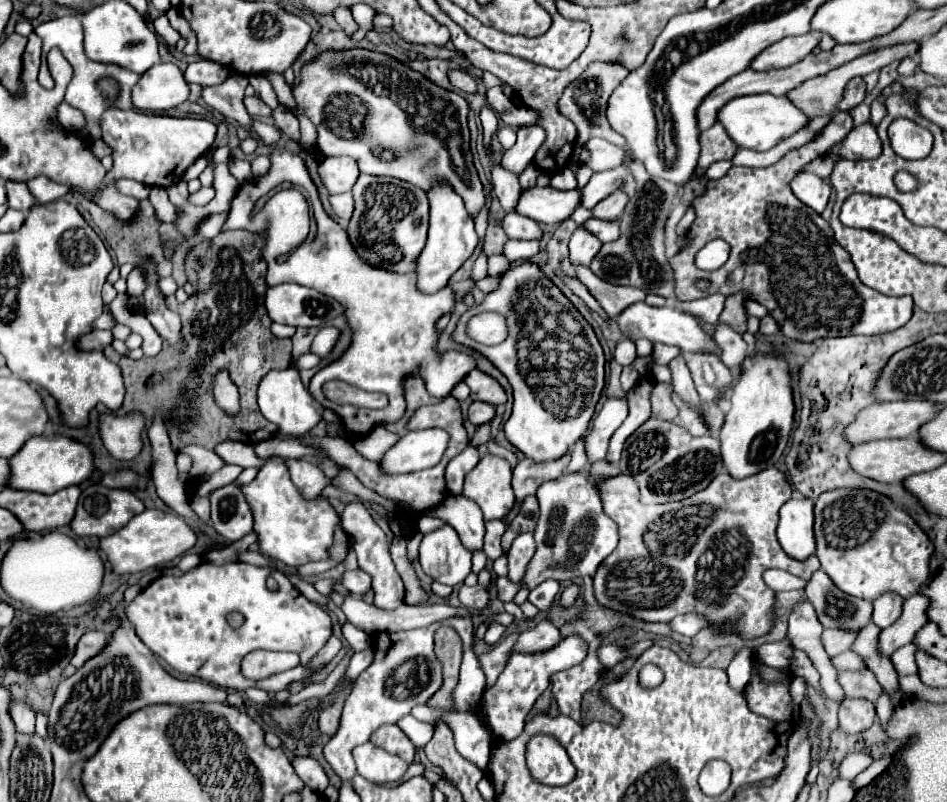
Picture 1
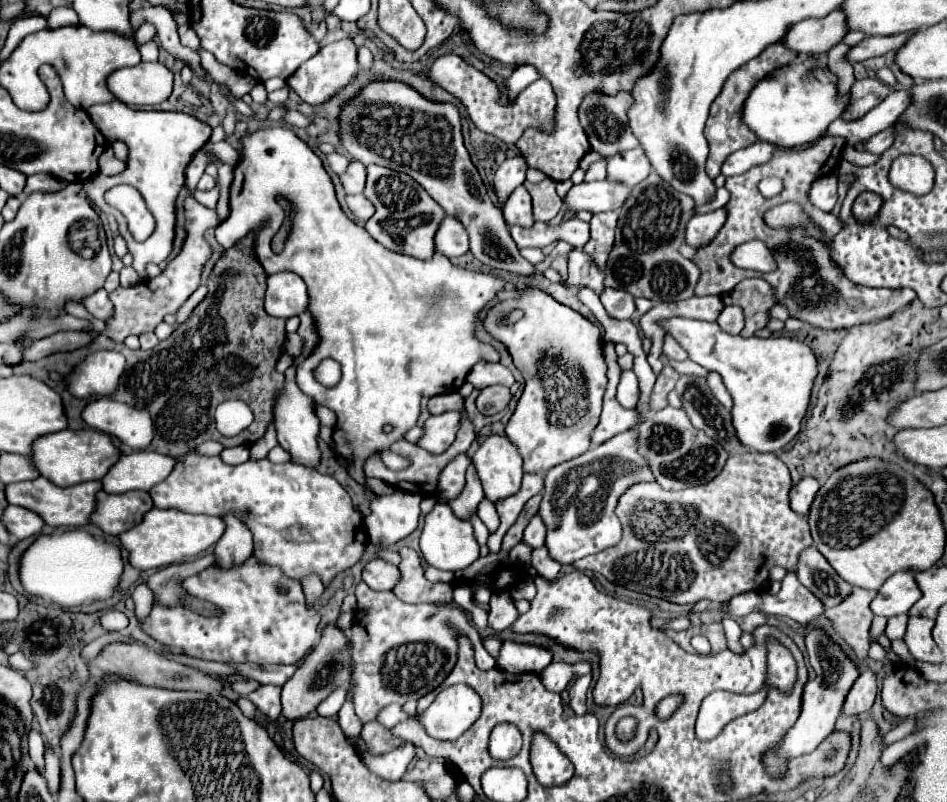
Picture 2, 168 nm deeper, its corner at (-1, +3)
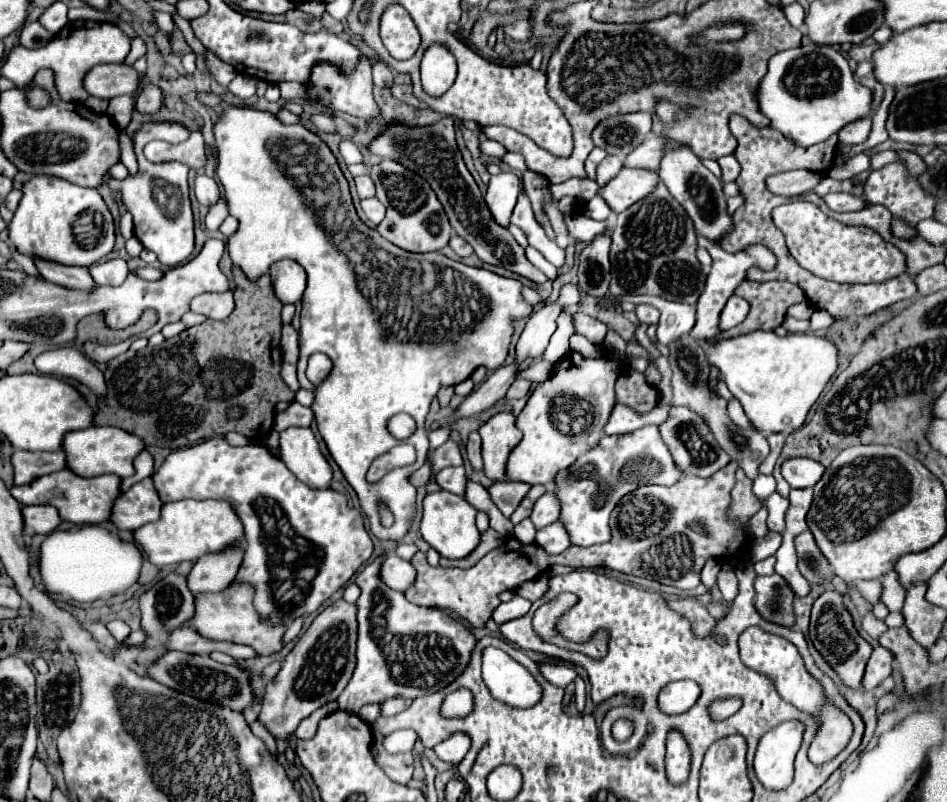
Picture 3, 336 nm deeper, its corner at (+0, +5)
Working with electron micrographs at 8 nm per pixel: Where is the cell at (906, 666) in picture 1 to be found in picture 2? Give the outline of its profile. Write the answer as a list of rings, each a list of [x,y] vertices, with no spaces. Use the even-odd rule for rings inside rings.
[[[894,616],[894,618],[888,618],[888,626],[886,626],[886,636],[888,640],[902,640],[904,634],[906,634],[906,622],[908,622],[908,616]]]

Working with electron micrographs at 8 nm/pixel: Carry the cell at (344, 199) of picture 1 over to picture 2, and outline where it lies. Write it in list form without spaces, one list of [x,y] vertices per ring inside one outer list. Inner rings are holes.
[[[356,194],[356,196],[346,196],[346,202],[348,202],[348,208],[352,210],[352,214],[358,218],[358,220],[368,220],[374,212],[372,208],[372,202],[366,200],[364,194]]]

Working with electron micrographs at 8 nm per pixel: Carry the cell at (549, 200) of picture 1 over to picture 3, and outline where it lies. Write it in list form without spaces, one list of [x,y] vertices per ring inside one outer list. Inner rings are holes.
[[[623,168],[607,186],[599,190],[599,196],[611,206],[613,212],[623,212],[631,204],[649,196],[659,184],[657,170]]]

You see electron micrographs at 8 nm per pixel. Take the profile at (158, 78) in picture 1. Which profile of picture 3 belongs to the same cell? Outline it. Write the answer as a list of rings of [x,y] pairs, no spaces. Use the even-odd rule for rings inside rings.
[[[99,64],[85,74],[83,88],[91,96],[111,100],[121,94],[137,92],[141,88],[141,74],[125,64]]]

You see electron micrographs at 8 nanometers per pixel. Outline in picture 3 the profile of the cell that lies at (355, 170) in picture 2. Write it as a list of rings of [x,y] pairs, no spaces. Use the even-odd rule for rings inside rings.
[[[357,176],[355,182],[357,182],[357,192],[359,192],[361,198],[375,196],[375,184],[373,184],[373,180],[369,176]]]

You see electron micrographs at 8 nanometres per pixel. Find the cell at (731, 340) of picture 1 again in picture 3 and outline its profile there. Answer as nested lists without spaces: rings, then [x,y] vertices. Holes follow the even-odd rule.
[[[731,296],[721,312],[721,322],[719,322],[719,328],[721,330],[729,330],[737,324],[741,324],[745,320],[749,312],[749,302],[743,300],[741,296]]]

